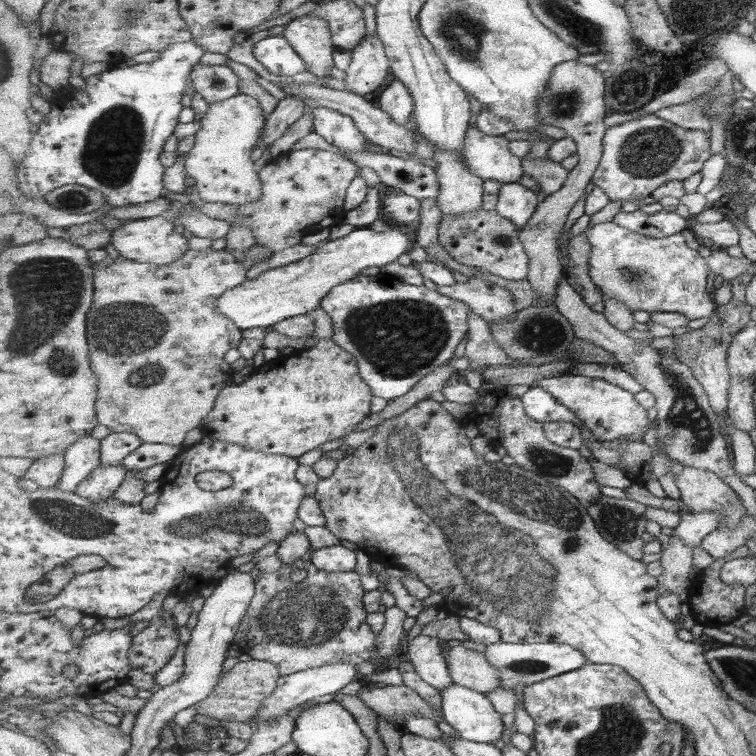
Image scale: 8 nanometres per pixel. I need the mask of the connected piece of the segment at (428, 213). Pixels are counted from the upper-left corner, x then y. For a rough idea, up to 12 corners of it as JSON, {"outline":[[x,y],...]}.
{"outline":[[421,198],[422,248],[439,243],[446,214],[436,198]]}

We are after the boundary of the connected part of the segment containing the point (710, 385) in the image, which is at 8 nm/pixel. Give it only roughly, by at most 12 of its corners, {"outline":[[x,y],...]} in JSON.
{"outline":[[754,274],[731,282],[733,298],[671,350],[705,387],[725,432],[733,377],[728,350],[747,328]]}

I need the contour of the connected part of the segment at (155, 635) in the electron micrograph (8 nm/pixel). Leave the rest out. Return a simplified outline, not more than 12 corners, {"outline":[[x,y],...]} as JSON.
{"outline":[[154,619],[132,640],[131,666],[155,676],[175,656],[178,628]]}

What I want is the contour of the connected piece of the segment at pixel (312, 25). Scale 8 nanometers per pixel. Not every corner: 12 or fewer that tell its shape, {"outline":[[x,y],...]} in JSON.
{"outline":[[304,16],[283,37],[319,79],[331,79],[337,51],[329,22]]}

